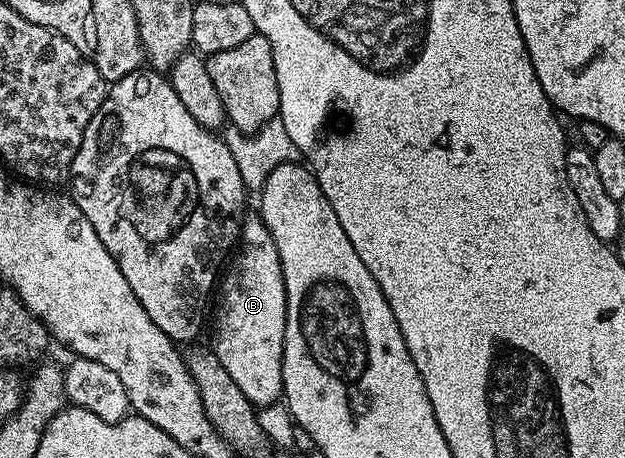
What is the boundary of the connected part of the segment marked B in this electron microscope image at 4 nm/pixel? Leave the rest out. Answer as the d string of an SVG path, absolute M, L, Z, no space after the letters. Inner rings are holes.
M258 214L248 215L239 227L234 256L230 261L231 269L229 264L222 273L218 289L219 317L215 320L213 351L221 366L225 366L229 378L237 382L241 394L245 394L251 404L277 404L283 394L283 343L287 317L285 278L281 274L281 258L277 258L273 234L269 234Z

